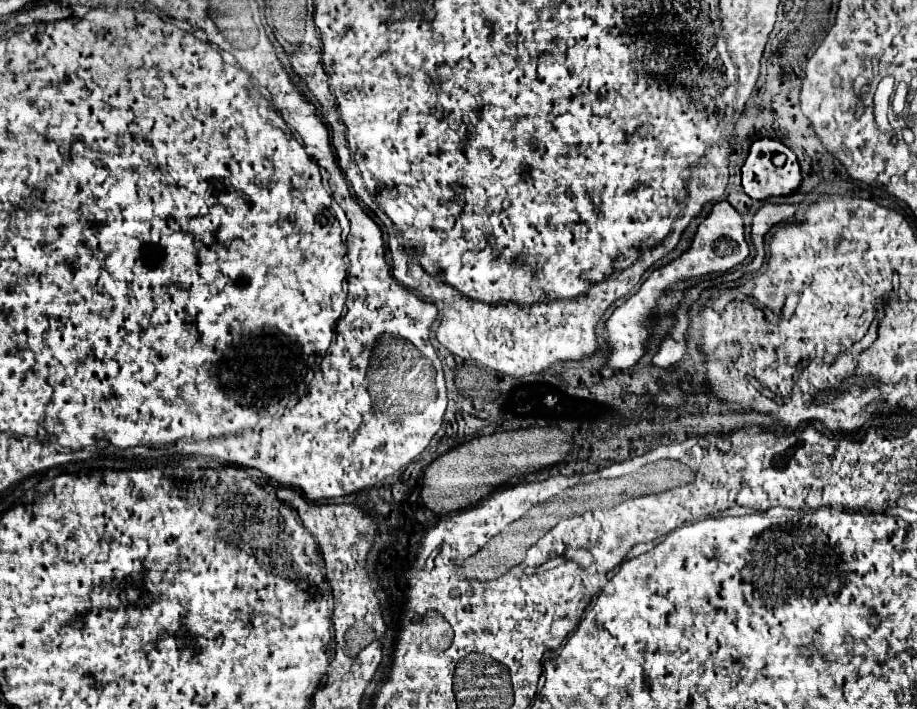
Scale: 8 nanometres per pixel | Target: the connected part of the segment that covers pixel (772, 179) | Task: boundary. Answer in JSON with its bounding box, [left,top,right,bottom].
[741,137,801,199]

